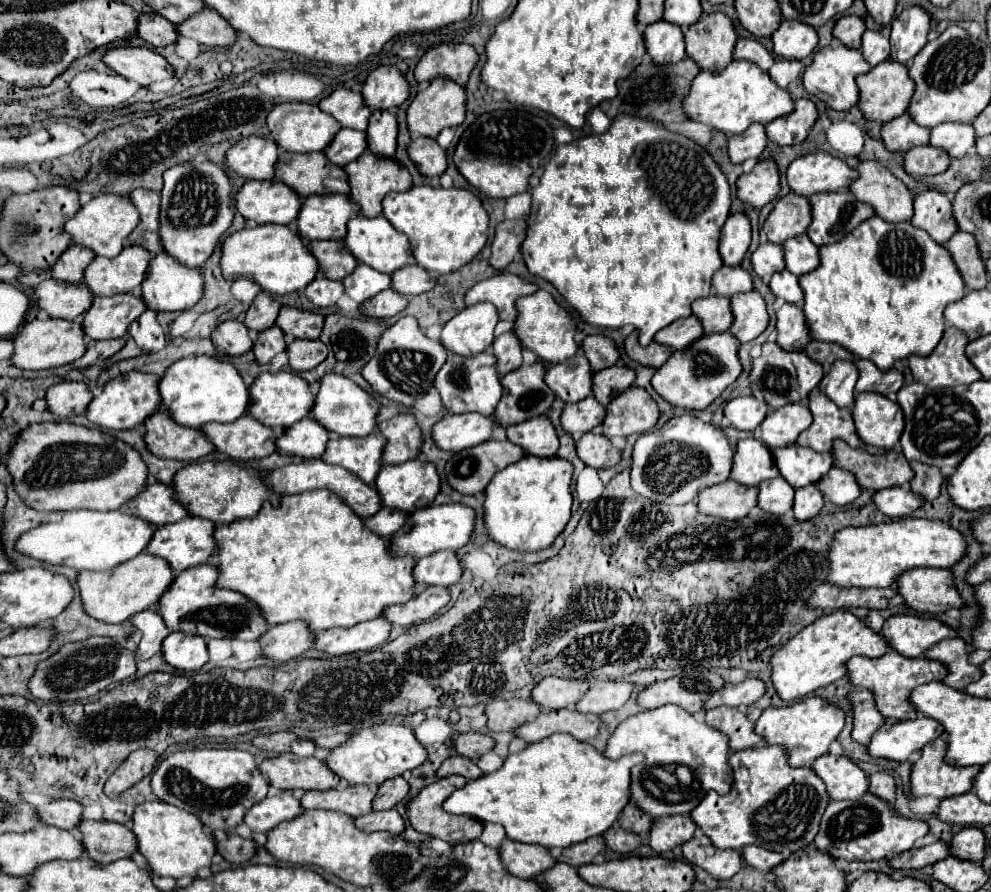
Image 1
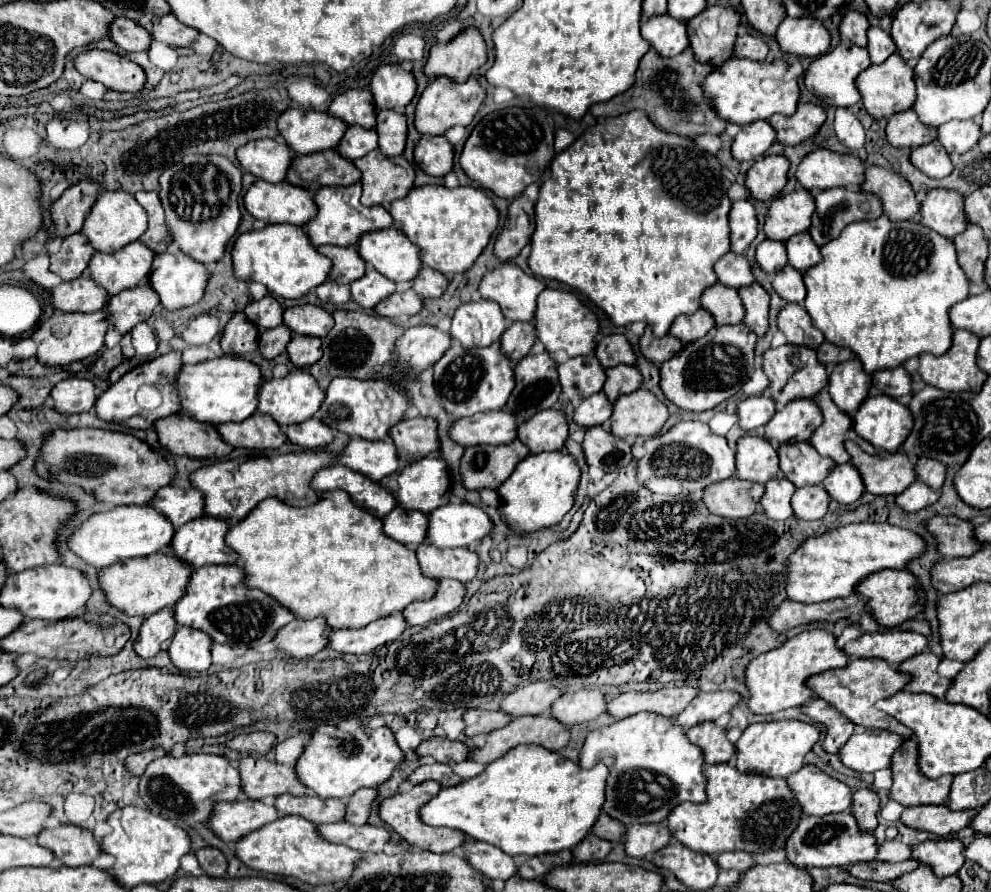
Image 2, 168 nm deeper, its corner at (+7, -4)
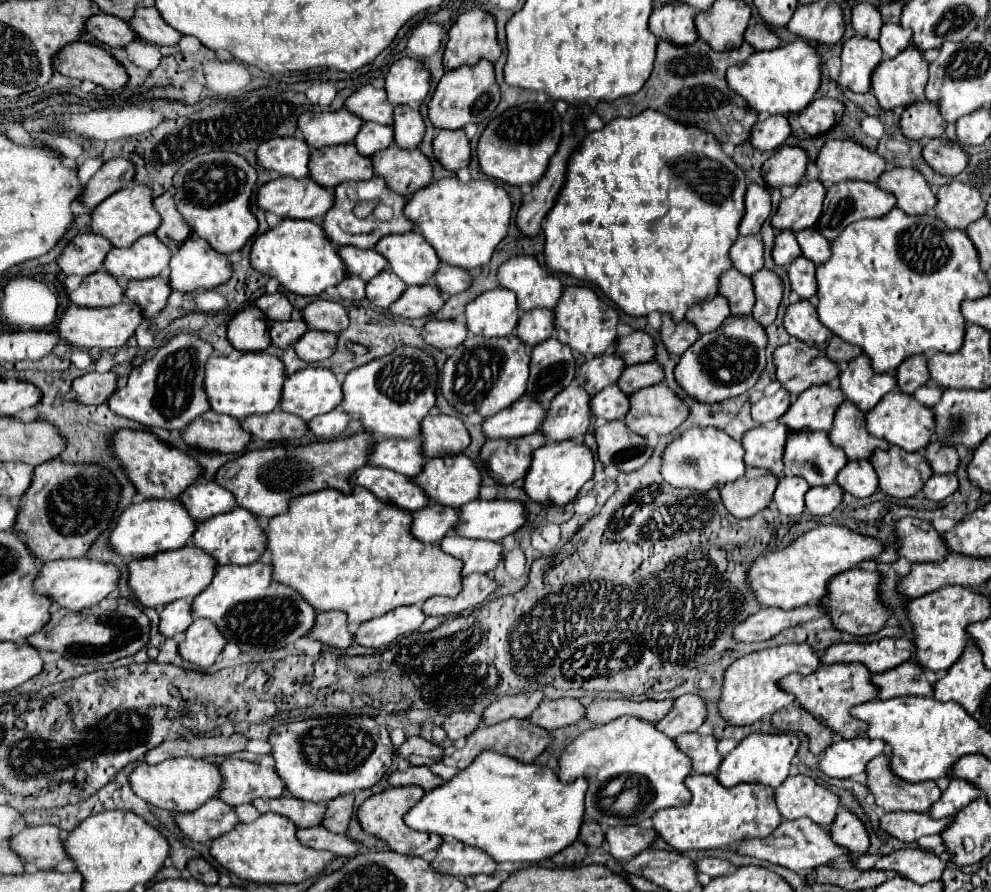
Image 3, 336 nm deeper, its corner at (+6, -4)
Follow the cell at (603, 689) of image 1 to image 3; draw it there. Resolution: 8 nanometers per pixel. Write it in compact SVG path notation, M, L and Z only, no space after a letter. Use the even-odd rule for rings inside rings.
M560 698L560 700L542 700L528 720L540 728L556 730L562 726L576 724L582 716L584 706L576 698Z

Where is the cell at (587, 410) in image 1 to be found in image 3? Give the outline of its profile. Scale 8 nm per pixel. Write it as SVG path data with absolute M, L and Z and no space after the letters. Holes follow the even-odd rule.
M614 384L598 392L590 400L590 408L592 408L592 416L600 420L620 420L628 414L630 402L628 402L628 396Z

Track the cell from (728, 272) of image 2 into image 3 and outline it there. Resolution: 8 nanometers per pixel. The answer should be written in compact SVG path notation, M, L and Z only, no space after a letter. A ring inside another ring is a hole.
M760 234L750 236L738 236L734 246L730 248L730 258L734 262L734 268L744 272L746 276L752 276L758 272L758 268L764 266L764 242Z

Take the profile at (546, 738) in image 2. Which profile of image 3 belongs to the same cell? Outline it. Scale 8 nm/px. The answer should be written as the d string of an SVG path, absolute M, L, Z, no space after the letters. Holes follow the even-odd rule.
M510 718L506 722L498 722L494 726L478 726L466 740L462 746L458 746L452 754L444 754L442 762L446 766L454 766L454 768L466 768L474 756L478 756L482 750L492 750L492 752L498 752L498 754L504 754L504 756L510 756L514 760L520 760L520 762L534 762L538 754L542 754L542 750L546 750L546 746L550 744L550 732L544 730L544 728L538 728L534 724L530 724L528 720L516 720L516 718Z

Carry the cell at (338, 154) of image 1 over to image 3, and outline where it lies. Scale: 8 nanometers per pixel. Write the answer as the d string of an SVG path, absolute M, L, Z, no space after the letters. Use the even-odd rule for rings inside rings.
M364 122L354 144L362 156L372 156L378 150L388 148L394 142L394 128L374 122Z

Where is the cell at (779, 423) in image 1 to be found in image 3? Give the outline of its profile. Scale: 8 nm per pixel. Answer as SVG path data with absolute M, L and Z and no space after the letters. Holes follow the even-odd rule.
M812 386L798 396L788 412L778 420L790 430L830 430L838 406L844 402L840 388Z

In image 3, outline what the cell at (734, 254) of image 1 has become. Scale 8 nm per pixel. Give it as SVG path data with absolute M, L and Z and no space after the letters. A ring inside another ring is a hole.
M748 184L746 192L746 216L742 218L740 224L740 234L742 232L760 232L760 226L772 212L772 200L770 192L766 186L760 184Z

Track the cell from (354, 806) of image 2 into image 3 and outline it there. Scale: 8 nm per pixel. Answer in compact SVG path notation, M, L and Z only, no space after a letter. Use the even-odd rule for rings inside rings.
M344 794L326 804L326 812L322 818L322 826L330 832L342 834L348 828L350 816L352 816L352 804L354 804L354 794Z

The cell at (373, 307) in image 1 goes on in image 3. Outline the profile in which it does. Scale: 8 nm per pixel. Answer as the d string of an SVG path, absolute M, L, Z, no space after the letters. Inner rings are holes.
M434 284L408 286L406 292L390 306L394 316L402 318L422 318L436 314L444 306L444 298Z

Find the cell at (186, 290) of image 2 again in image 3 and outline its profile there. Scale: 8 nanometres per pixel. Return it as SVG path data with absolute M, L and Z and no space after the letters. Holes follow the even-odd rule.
M188 238L180 250L172 256L170 260L170 286L172 290L180 290L180 292L194 292L194 290L210 290L210 288L216 288L224 282L230 280L232 276L232 266L226 258L226 254L220 254L216 252L214 248L210 248L208 242L204 242L202 238Z

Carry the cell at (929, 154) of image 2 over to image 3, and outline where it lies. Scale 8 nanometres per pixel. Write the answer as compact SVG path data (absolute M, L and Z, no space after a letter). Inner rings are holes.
M934 138L924 146L924 160L944 176L960 174L968 164L968 154L956 142L946 142L942 138Z

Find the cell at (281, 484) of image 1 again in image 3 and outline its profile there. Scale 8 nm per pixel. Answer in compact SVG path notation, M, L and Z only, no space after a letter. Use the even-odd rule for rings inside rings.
M364 466L352 476L354 486L364 486L374 492L380 500L392 502L410 512L422 510L428 504L426 492L414 484L414 478L400 472L376 466Z

